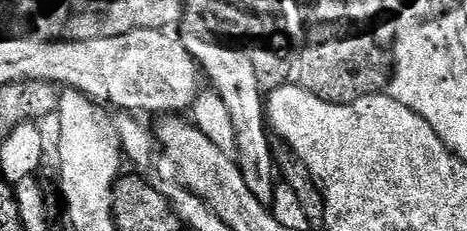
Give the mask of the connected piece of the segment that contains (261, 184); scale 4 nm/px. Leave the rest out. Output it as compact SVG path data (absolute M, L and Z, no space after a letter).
M194 33L181 34L182 46L190 53L190 58L198 64L199 70L211 81L213 92L224 99L224 107L228 107L228 115L232 118L232 128L236 131L236 164L244 183L248 183L248 191L267 207L276 201L276 153L270 150L271 134L266 123L266 106L264 89L258 82L258 69L241 53L241 48L229 44L217 45L206 37L197 37Z

